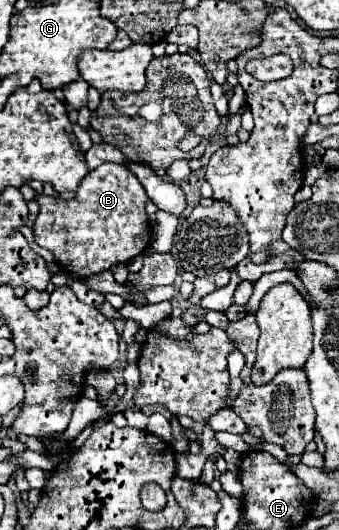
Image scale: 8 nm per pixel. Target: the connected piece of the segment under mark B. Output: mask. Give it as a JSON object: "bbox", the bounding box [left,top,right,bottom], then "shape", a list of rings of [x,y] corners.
{"bbox":[33,162,151,278],"shape":[[[105,162],[83,178],[73,200],[35,194],[35,202],[41,208],[33,226],[35,242],[51,250],[61,270],[71,276],[87,278],[105,272],[113,264],[129,262],[133,256],[149,248],[151,228],[145,214],[147,200],[145,188],[135,174],[123,164]]]}

